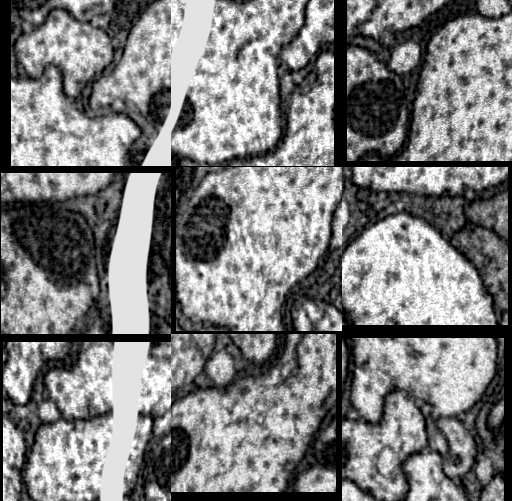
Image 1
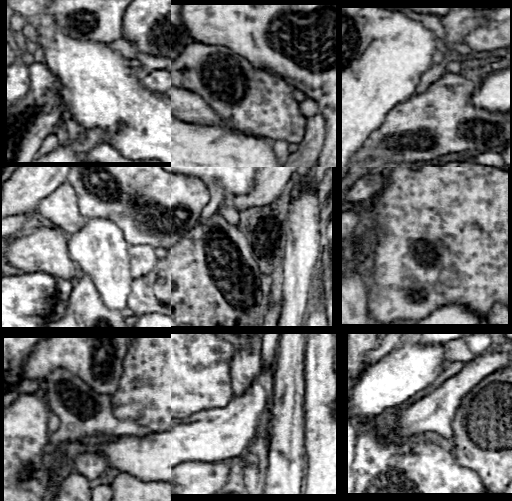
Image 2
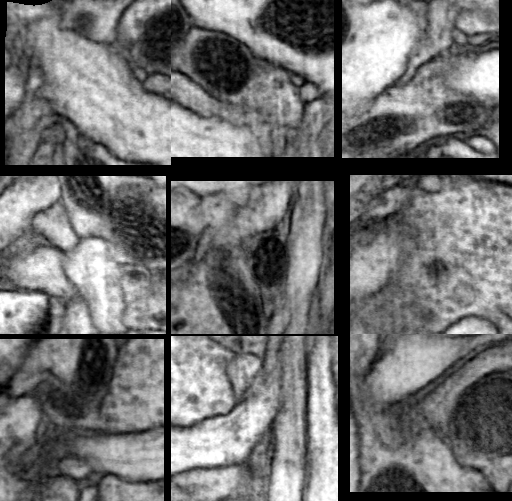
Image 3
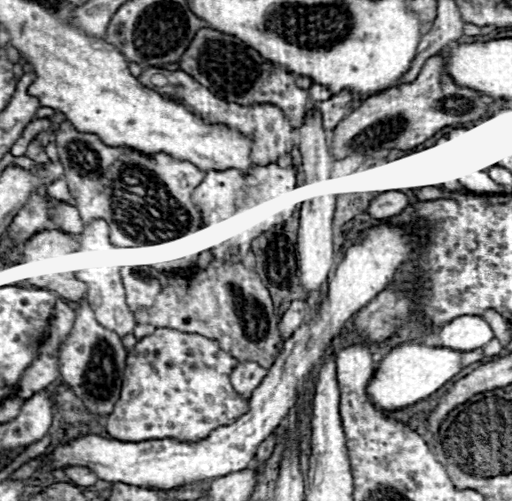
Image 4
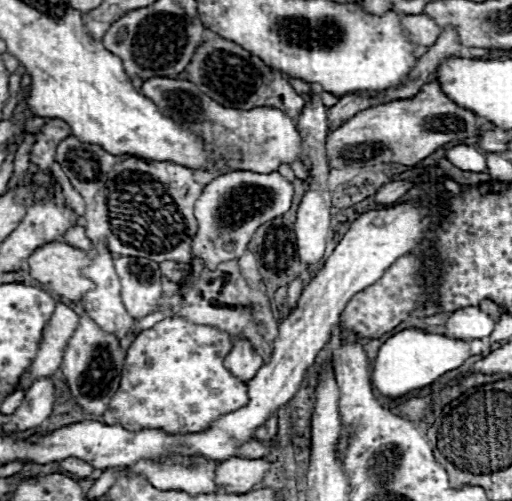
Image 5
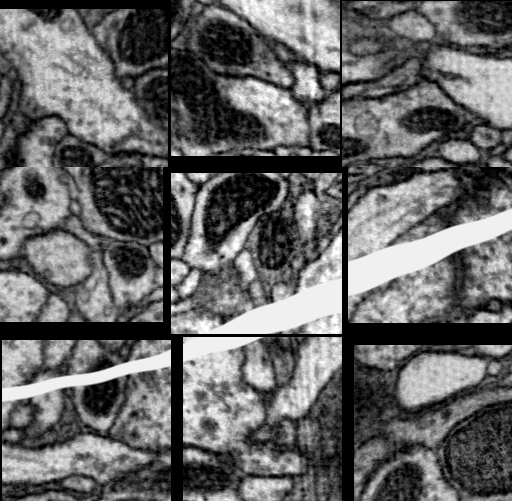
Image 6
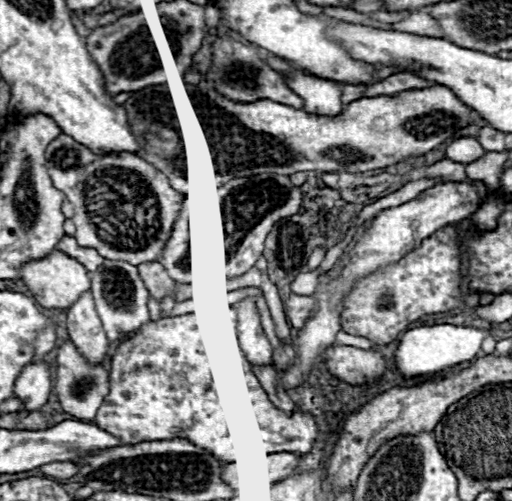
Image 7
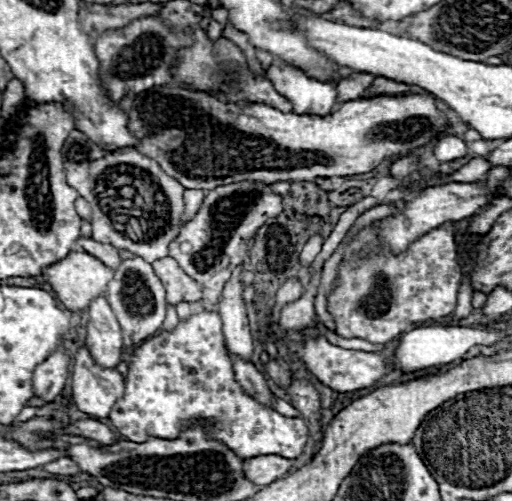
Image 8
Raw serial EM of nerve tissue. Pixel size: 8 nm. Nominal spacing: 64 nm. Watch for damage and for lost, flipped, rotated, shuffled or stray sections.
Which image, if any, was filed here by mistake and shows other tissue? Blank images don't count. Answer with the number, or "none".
1

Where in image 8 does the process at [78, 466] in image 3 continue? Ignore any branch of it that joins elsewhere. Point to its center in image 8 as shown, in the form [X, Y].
[65, 466]

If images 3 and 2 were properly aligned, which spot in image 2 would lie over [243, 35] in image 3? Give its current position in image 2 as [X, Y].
[245, 49]

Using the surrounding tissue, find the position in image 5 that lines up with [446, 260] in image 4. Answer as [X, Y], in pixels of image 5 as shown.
[444, 248]

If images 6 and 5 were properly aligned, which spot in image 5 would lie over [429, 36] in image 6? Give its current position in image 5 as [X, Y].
[431, 41]

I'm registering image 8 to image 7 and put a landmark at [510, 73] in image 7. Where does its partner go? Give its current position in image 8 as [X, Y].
[496, 76]

